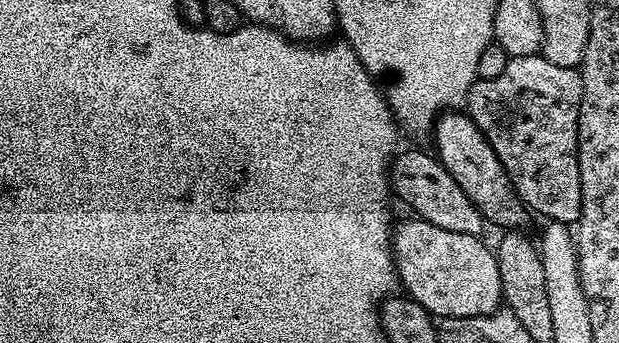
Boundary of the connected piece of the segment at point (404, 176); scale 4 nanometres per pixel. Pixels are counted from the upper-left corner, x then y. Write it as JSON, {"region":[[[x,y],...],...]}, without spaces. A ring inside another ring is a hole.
{"region":[[[429,150],[402,151],[395,154],[390,164],[390,186],[395,196],[399,195],[417,218],[428,221],[432,225],[440,225],[440,229],[452,229],[452,233],[468,233],[481,236],[484,220],[482,214],[468,201],[468,193],[456,185],[452,173],[444,169],[444,165]]]}

